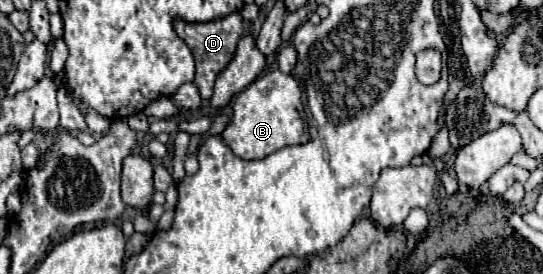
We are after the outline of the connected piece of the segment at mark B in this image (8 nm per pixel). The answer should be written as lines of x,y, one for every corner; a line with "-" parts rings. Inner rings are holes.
267,71
259,75
247,89
233,99
233,113
229,125
221,133
223,143
231,147
237,157
245,161
263,159
287,145
301,145
307,141
301,89
299,83
281,71

